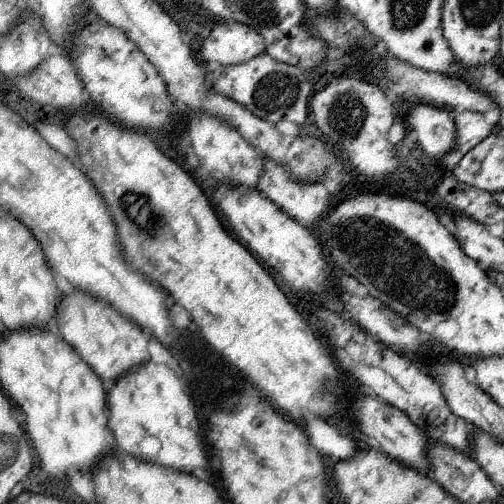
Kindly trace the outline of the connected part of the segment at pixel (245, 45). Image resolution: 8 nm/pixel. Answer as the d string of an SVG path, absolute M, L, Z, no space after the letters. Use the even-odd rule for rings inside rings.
M222 22L216 24L204 44L198 48L202 56L221 65L240 65L262 55L267 50L264 37L246 24Z

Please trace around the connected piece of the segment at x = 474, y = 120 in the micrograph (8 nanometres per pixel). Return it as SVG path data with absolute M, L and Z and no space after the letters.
M455 110L451 113L452 120L455 120L456 125L456 146L448 154L444 154L443 158L456 152L459 152L459 156L466 155L490 134L493 127L486 122L481 112Z

